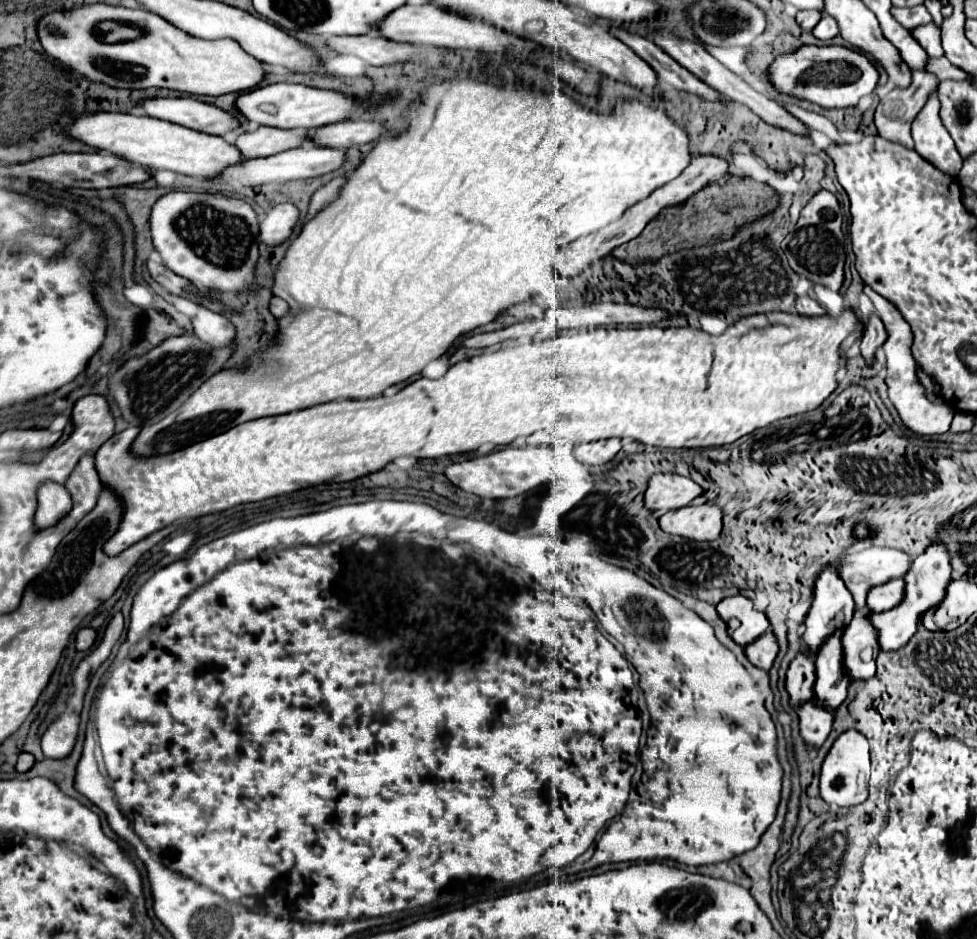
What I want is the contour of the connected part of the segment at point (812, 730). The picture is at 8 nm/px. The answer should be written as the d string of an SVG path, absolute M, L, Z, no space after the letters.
M815 698L809 702L803 702L797 708L799 714L799 726L801 726L801 736L809 746L821 746L833 726L833 712L825 706L821 706Z

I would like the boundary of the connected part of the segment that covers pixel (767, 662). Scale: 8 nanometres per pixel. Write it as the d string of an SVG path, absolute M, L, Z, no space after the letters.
M765 632L765 636L757 638L757 642L751 642L749 646L745 646L745 652L747 652L747 658L755 666L769 670L773 666L777 652L779 652L779 642L773 632Z

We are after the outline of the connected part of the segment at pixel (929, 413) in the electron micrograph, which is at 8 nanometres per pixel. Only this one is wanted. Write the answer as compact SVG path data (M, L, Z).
M867 294L877 312L879 312L879 318L883 320L885 328L887 328L887 342L883 344L883 350L885 350L885 356L887 356L887 376L885 376L885 384L889 388L889 400L893 402L895 410L899 412L901 416L901 422L917 436L937 436L937 434L945 434L951 426L951 420L953 420L953 410L943 404L941 400L937 402L929 402L925 398L925 390L923 386L917 382L917 376L915 376L915 360L911 356L911 350L909 346L913 344L913 334L909 330L909 324L905 324L905 318L901 318L901 312L887 300L883 298L881 294Z

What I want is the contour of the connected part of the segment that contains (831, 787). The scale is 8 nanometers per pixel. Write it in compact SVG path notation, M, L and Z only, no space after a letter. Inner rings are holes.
M857 730L843 732L829 750L821 770L821 798L827 804L857 806L869 796L869 742Z

